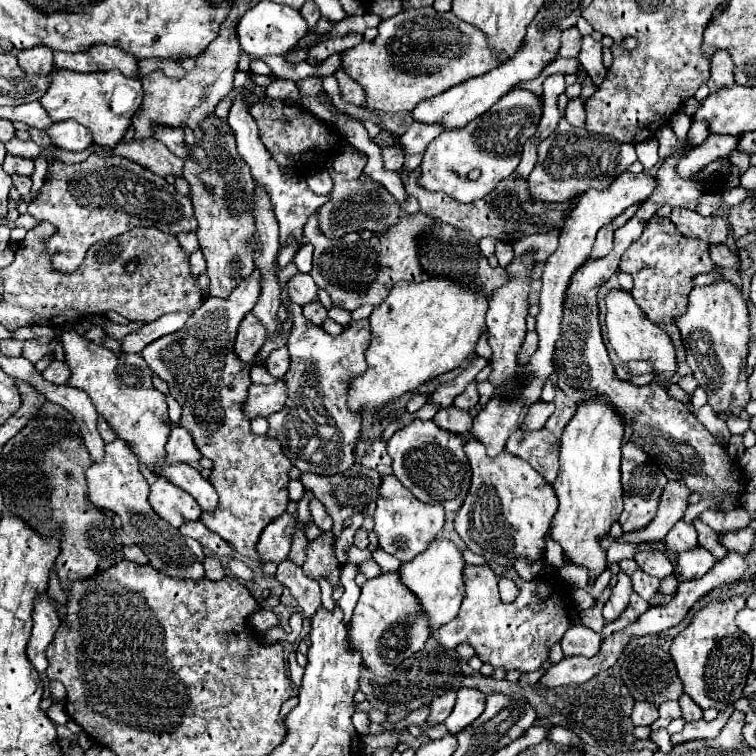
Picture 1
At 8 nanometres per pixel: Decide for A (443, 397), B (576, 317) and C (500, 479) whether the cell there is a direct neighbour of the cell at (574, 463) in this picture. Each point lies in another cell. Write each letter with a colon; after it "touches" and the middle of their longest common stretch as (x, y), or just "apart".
A: apart
B: touches (610, 403)
C: touches (557, 504)

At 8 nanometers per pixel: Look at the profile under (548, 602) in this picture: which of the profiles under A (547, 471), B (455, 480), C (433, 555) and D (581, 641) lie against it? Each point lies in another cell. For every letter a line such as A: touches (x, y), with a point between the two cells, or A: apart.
A: apart
B: apart
C: touches (460, 604)
D: touches (564, 632)

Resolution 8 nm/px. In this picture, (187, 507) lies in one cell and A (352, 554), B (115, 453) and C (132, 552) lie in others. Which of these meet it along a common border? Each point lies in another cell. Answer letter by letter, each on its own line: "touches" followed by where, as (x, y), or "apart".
A: apart
B: touches (157, 513)
C: apart

